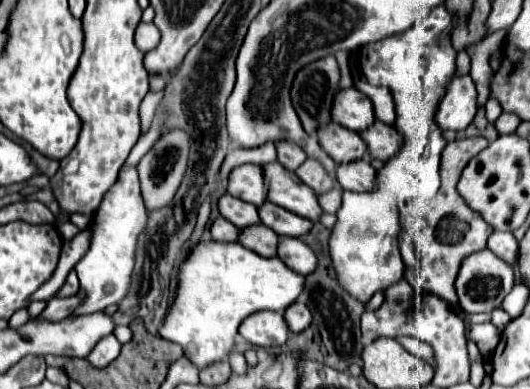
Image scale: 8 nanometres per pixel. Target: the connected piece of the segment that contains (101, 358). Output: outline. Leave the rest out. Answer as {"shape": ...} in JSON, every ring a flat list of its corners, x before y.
{"shape":[[110,334,110,336,102,338,102,340,94,346,94,350,90,352,90,358,88,358,88,360,90,360,90,364,94,364,96,368,100,368,100,366,110,364,118,354,120,354,120,342,116,340,114,334]]}

